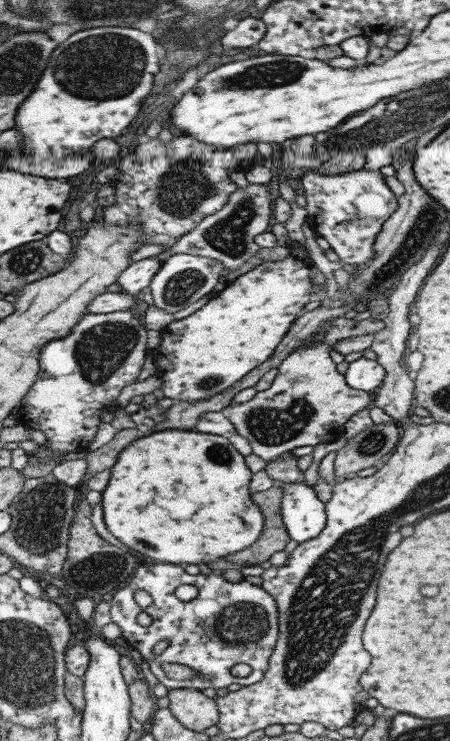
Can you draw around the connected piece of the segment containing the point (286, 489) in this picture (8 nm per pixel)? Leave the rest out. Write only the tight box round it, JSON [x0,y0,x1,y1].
[279,482,325,543]

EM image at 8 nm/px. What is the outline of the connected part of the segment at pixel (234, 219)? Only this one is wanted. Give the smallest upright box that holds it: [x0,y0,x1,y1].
[155,183,272,272]

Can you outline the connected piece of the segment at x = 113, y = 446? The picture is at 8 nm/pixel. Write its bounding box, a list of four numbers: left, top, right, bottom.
[84,428,141,476]

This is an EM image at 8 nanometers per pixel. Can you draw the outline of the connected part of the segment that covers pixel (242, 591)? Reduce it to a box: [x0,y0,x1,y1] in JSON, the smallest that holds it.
[109,564,277,691]

